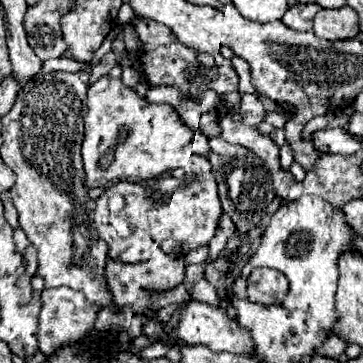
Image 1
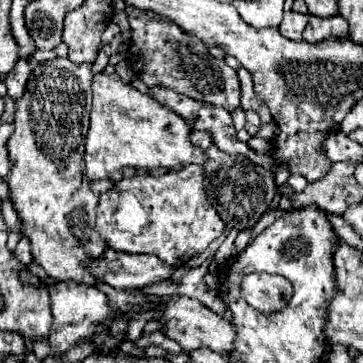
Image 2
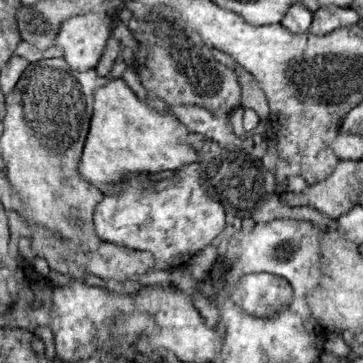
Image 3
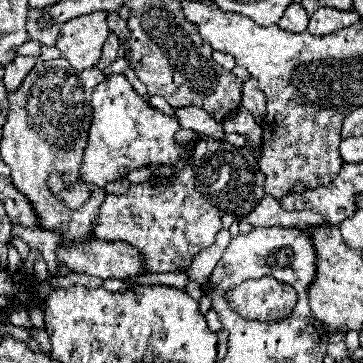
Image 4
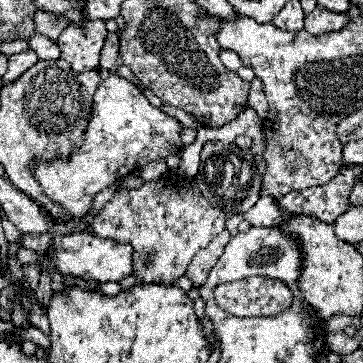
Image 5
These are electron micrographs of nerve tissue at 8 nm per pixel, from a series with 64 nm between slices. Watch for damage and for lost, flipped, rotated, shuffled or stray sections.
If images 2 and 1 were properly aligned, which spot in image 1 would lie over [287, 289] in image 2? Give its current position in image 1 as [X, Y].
[286, 284]

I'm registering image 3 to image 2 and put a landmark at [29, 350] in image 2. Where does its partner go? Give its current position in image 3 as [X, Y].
[39, 347]

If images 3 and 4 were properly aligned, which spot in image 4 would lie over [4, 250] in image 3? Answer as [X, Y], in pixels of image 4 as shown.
[4, 254]

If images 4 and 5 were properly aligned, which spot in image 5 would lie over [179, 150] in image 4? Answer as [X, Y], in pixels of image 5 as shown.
[187, 149]

